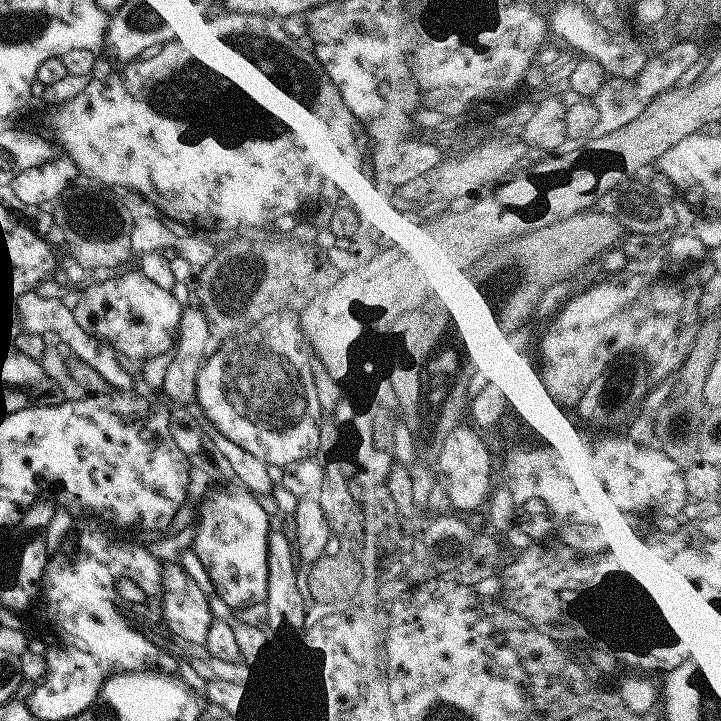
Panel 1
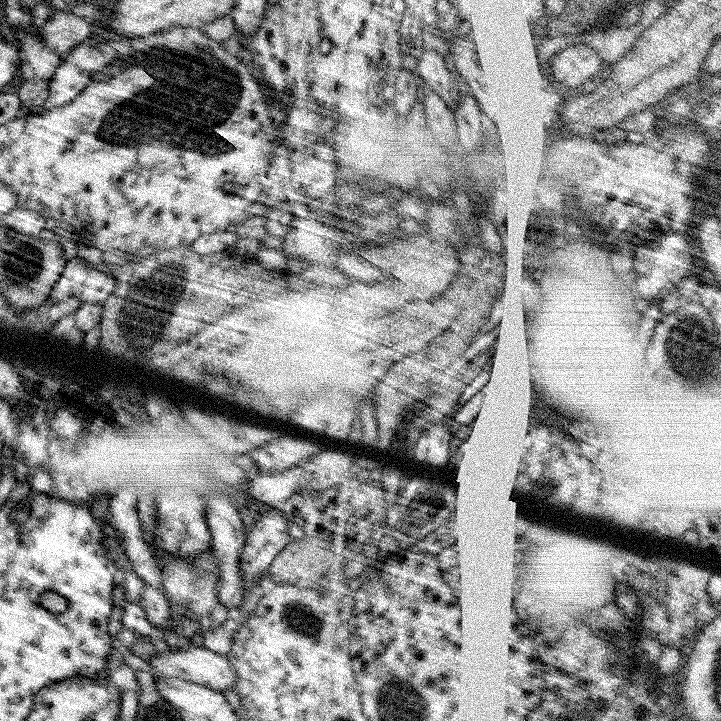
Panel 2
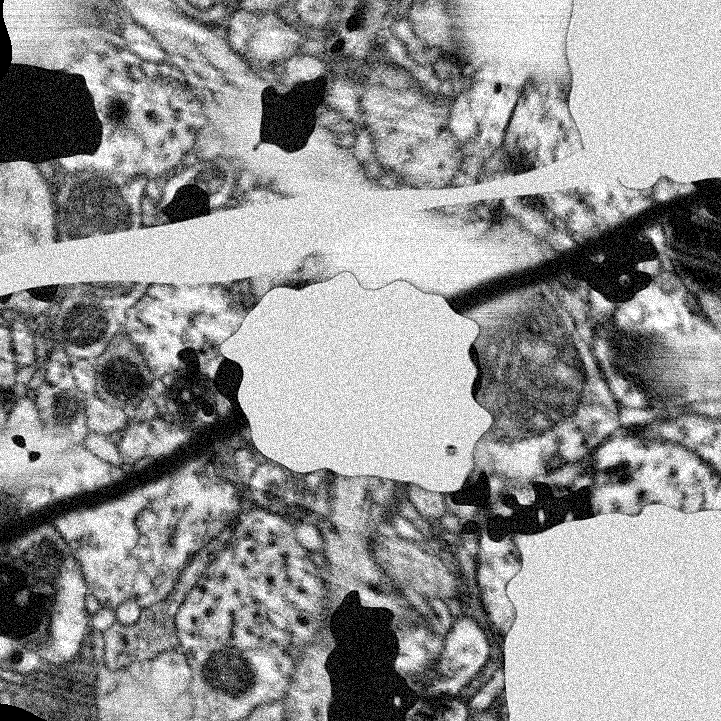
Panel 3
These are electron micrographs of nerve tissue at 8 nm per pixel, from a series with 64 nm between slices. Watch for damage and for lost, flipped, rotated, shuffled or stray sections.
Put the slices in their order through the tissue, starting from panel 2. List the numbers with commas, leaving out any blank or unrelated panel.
2, 1, 3

